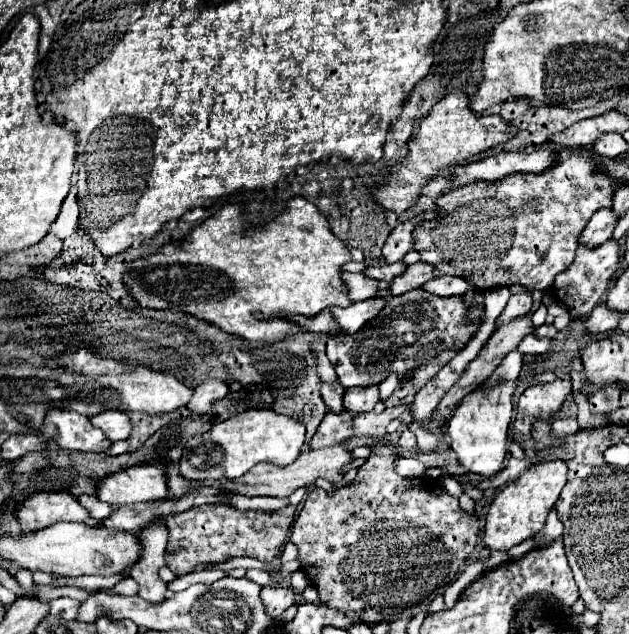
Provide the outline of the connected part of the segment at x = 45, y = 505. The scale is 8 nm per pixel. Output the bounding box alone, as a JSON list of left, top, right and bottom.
[16,492,88,532]

